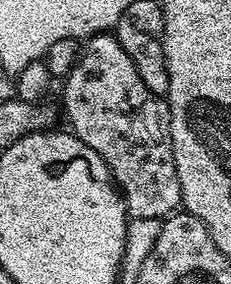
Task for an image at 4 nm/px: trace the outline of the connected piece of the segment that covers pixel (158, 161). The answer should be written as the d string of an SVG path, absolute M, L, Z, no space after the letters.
M93 34L87 37L79 49L76 65L72 67L68 76L63 77L62 84L64 84L64 112L62 108L62 116L63 119L64 116L68 119L69 125L67 124L67 127L72 135L77 136L86 146L90 146L90 150L94 150L94 154L98 154L102 158L102 162L106 162L108 173L112 175L112 183L120 189L120 195L124 197L124 208L127 210L129 217L134 219L152 218L163 221L165 218L173 215L181 207L181 203L178 170L174 166L168 101L165 97L154 94L150 90L150 86L146 86L146 82L142 82L142 78L138 78L138 70L134 70L134 62L130 62L130 56L126 54L126 50L122 50L122 46L116 41L115 35Z

